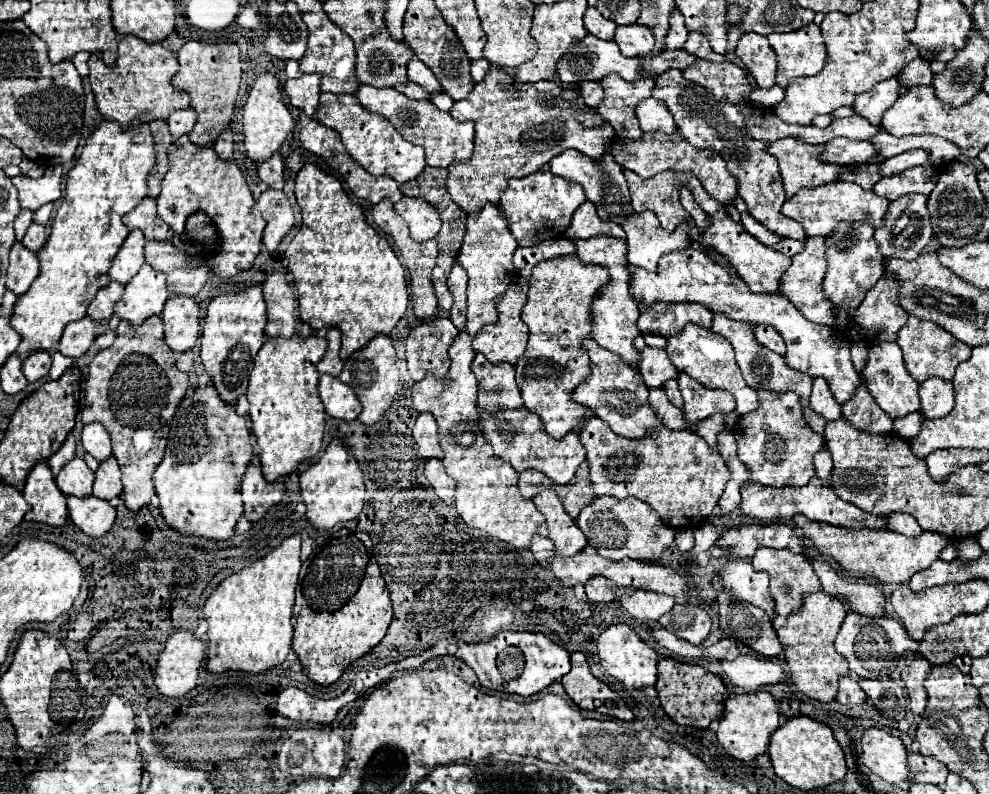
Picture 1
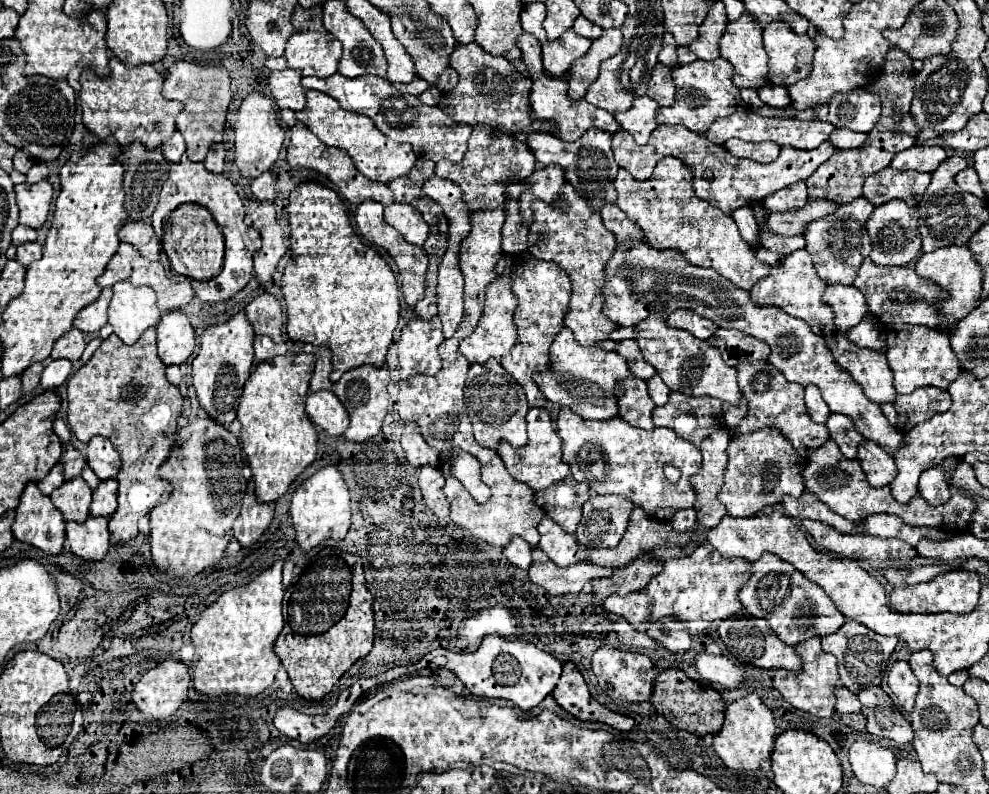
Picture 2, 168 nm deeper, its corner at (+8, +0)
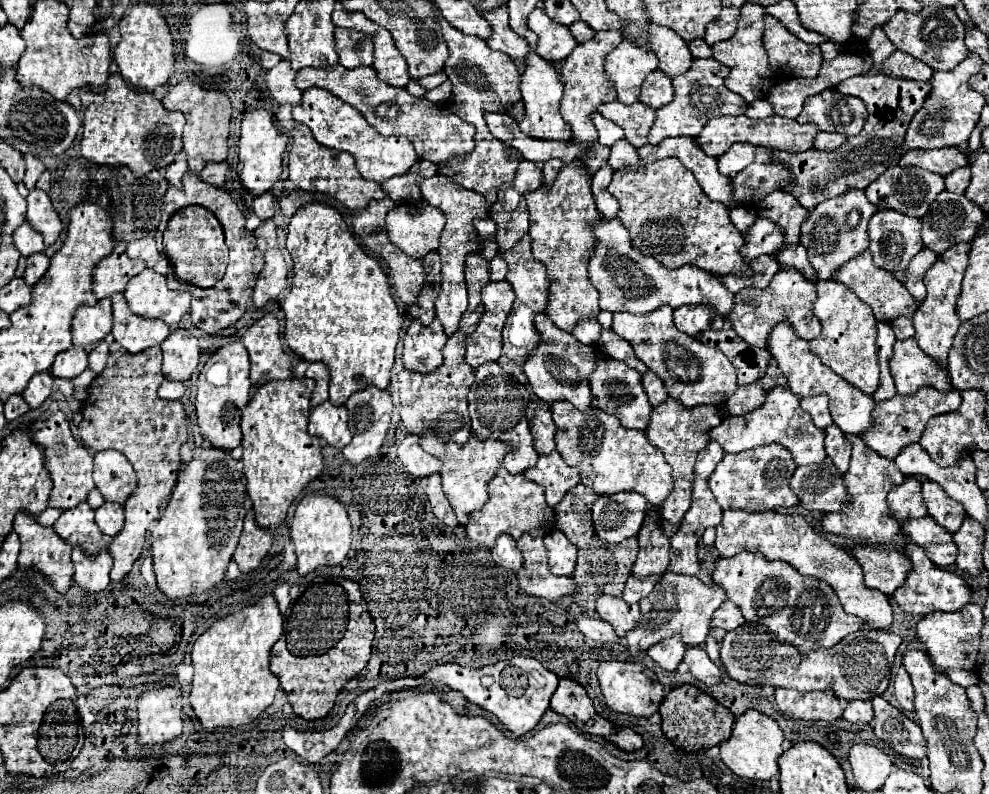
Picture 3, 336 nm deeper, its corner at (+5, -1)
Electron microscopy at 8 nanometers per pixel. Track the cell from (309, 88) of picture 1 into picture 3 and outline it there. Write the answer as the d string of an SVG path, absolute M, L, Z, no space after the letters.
M280 60L272 70L266 72L266 86L280 104L298 106L302 100L302 92L294 86L294 74L296 72L290 68L288 60Z

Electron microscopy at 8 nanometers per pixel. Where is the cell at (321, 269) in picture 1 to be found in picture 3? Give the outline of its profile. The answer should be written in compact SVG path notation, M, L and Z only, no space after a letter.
M306 204L304 208L300 208L294 216L292 216L292 222L288 226L288 242L286 242L286 250L290 252L292 260L294 260L294 276L292 276L292 288L286 296L286 300L282 302L282 308L286 312L286 324L284 324L284 338L286 338L286 344L288 348L300 356L302 360L308 360L308 362L322 362L324 366L328 366L330 370L330 402L336 404L336 406L342 406L346 404L346 400L354 394L354 392L360 392L364 386L376 386L380 390L386 390L388 384L390 384L390 370L392 370L392 364L394 364L394 352L396 352L396 344L398 344L398 336L400 336L400 328L402 328L402 322L404 322L404 316L398 312L396 308L396 302L392 298L392 292L390 292L390 282L388 282L388 276L384 274L384 270L380 268L380 264L370 258L366 252L362 252L362 248L358 246L356 238L352 236L352 232L348 230L344 218L340 216L340 212L336 212L334 208L330 206L324 206L324 204Z

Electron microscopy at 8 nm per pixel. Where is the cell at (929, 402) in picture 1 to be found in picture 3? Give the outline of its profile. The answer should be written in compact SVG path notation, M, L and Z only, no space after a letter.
M924 386L916 394L912 394L912 396L900 396L900 394L896 394L890 400L876 402L874 412L872 412L872 426L862 434L862 440L874 452L878 452L880 456L884 456L888 460L894 460L894 456L898 456L900 448L904 448L908 444L914 444L914 442L920 440L920 436L924 432L924 426L926 426L926 422L932 416L954 412L960 406L960 400L962 398L960 398L960 392L956 388L952 388L950 392L938 392L932 386Z

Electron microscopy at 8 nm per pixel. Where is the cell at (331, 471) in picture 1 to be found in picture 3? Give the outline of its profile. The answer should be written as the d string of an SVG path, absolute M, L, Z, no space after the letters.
M306 494L302 502L296 506L294 518L290 522L290 536L294 542L294 552L298 558L296 570L306 576L320 566L338 566L350 550L352 528L350 518L342 502L326 496L326 494Z

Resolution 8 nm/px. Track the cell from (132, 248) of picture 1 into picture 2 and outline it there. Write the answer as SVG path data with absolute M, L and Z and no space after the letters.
M121 243L117 253L111 257L111 261L105 267L105 273L97 279L101 287L113 287L117 281L129 279L131 275L131 259L137 255L137 247L131 247L129 243Z

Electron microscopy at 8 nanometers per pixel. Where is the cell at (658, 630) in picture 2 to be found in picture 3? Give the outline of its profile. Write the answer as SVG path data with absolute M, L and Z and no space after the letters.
M676 634L676 636L672 636L668 640L662 640L660 644L652 646L648 650L648 658L654 660L662 670L674 672L678 668L678 664L682 662L684 650L686 650L686 644Z

